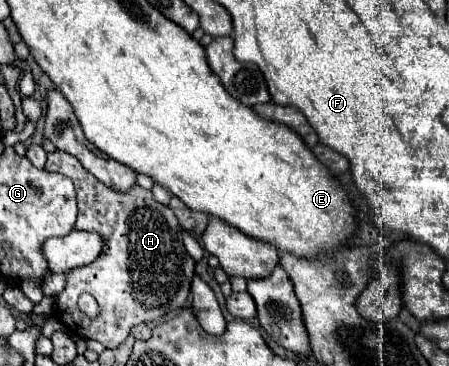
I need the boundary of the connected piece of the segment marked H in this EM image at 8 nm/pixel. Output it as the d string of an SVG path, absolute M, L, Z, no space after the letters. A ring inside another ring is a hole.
M67 152L49 154L45 170L61 172L73 180L79 206L75 228L91 230L105 238L101 256L83 268L67 272L67 286L57 296L55 314L73 334L97 340L107 348L117 348L133 326L153 322L185 304L195 274L195 262L183 246L181 226L169 206L159 204L151 190L139 186L133 186L133 190L125 194L107 188ZM81 292L89 292L97 300L99 314L95 318L79 310L77 298Z

